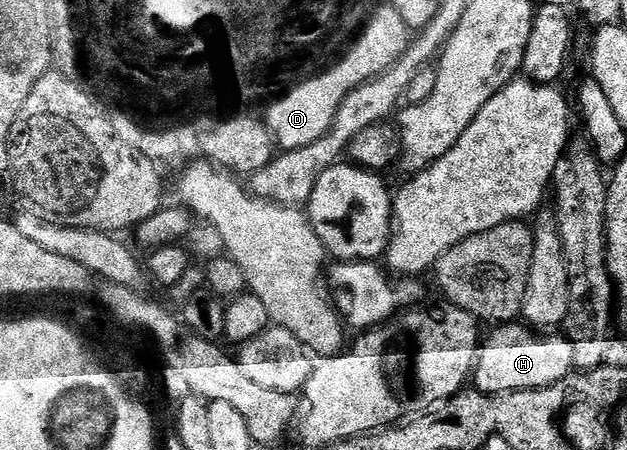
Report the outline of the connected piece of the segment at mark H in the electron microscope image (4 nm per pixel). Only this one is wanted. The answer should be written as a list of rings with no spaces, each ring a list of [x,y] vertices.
[[[498,325],[494,329],[497,331],[486,342],[484,339],[483,345],[478,349],[477,364],[473,368],[471,382],[479,392],[502,394],[516,390],[538,390],[561,382],[574,373],[573,346],[568,337],[557,332],[538,336],[528,325],[517,325]]]

